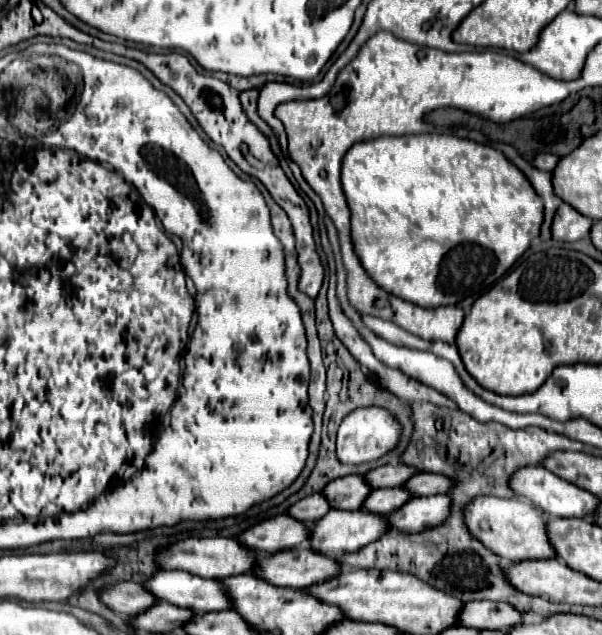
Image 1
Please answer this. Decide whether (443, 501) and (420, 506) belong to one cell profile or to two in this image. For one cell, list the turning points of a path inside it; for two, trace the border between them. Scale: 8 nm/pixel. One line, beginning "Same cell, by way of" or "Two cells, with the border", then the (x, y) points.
Same cell, by way of (432, 508)

